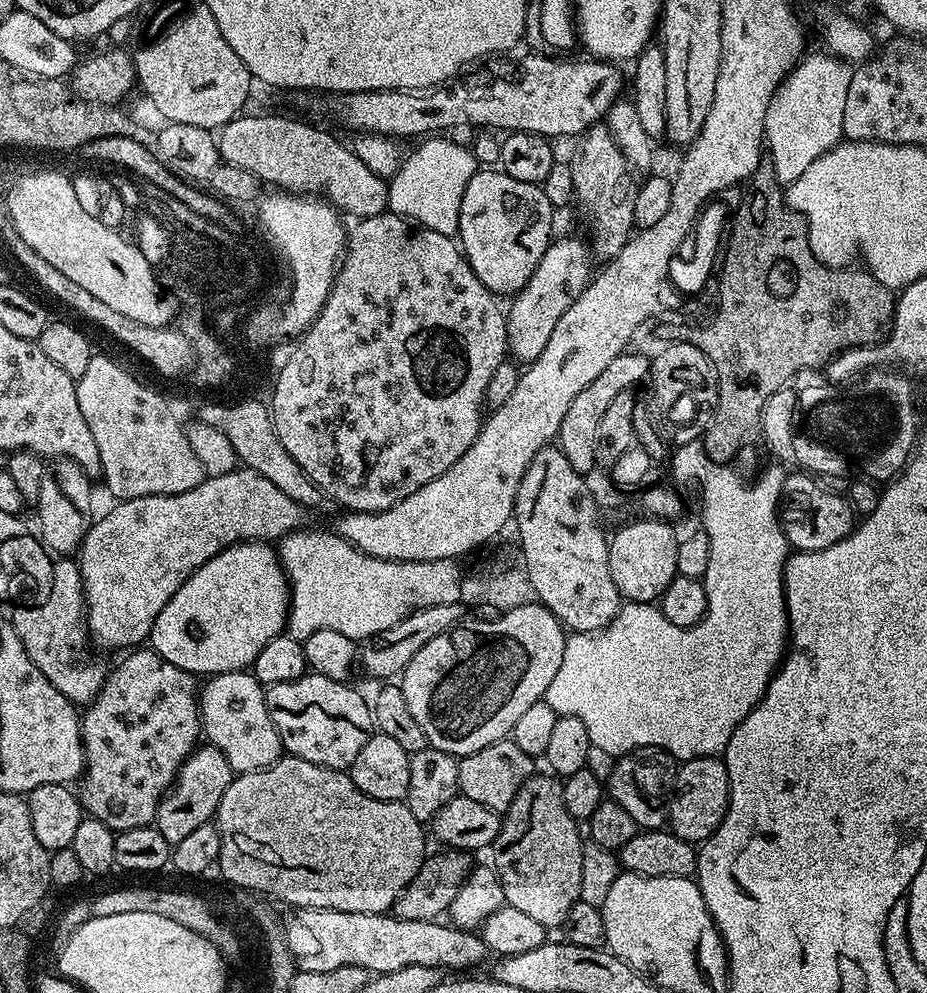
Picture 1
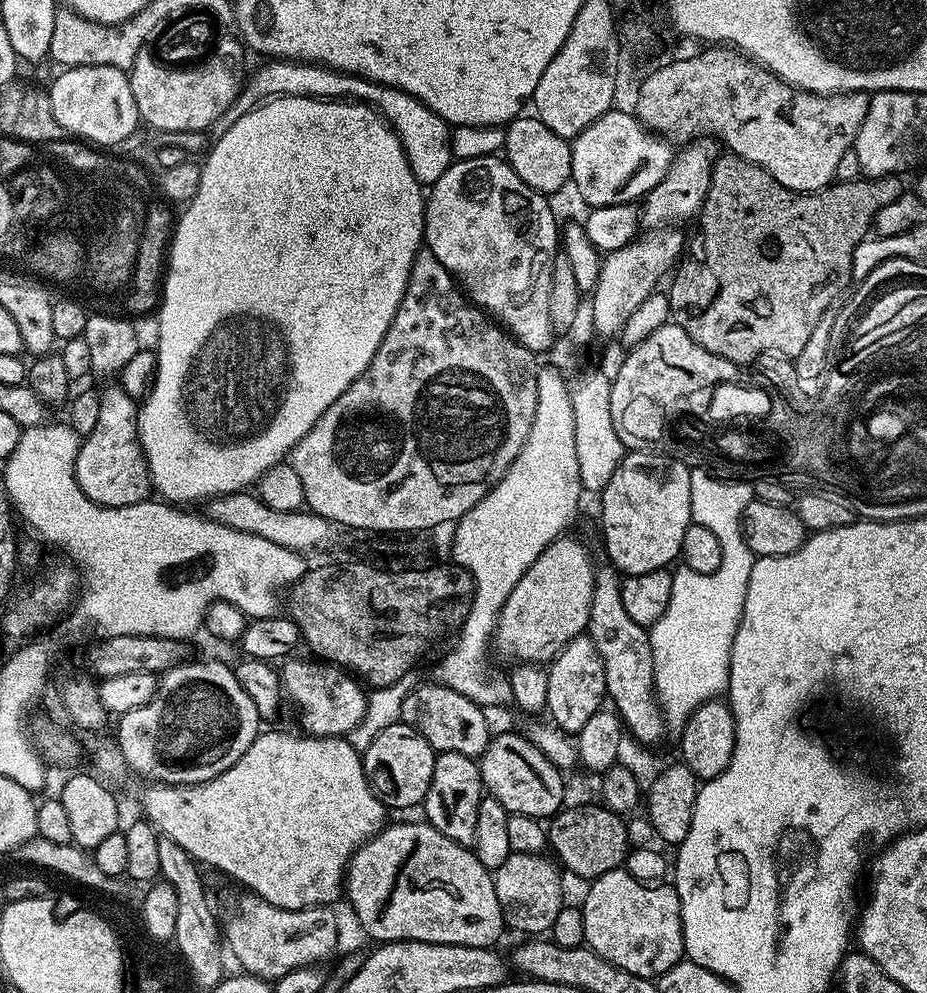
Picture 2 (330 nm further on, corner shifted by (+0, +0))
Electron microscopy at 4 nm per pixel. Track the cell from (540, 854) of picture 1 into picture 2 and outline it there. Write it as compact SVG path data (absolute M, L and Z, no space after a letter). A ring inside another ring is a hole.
M511 852L506 862L494 869L492 878L494 890L498 894L498 906L502 906L505 925L511 931L513 928L516 932L528 932L524 934L532 938L551 930L554 918L558 918L560 909L566 904L560 893L561 869L551 859L548 861L544 858L546 857L538 854Z

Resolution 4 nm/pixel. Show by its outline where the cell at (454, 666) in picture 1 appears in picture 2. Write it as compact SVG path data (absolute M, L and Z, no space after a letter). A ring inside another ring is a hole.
M565 534L556 540L522 574L518 586L510 590L510 598L506 598L506 606L500 611L500 623L498 625L499 639L504 639L504 644L520 656L524 662L551 662L556 655L569 644L575 636L585 635L588 619L592 613L592 600L596 597L597 565L592 565L592 556L584 549L580 540L571 540L571 535Z

